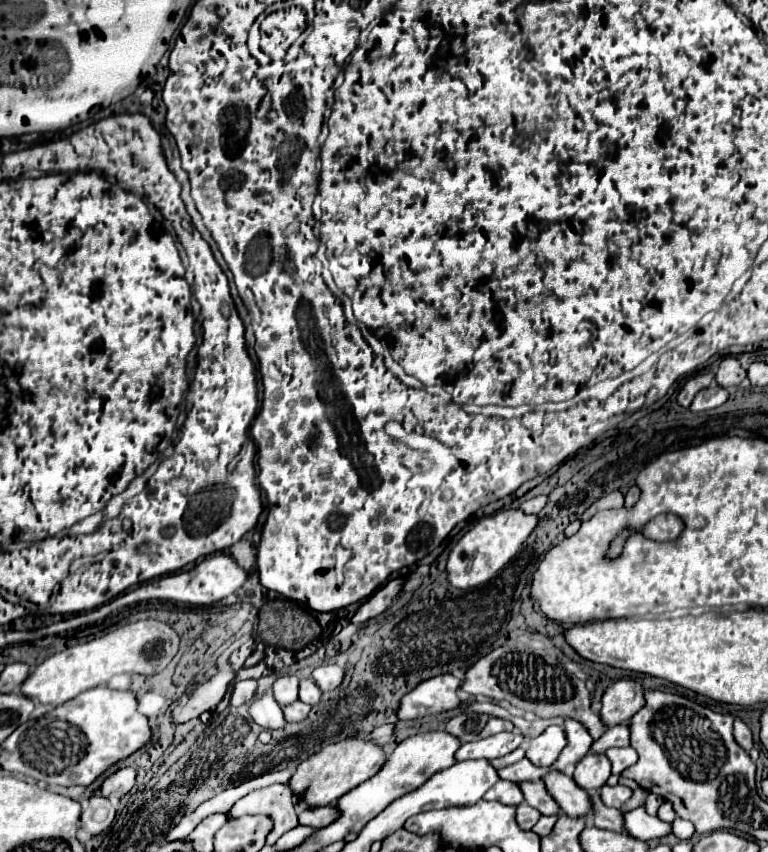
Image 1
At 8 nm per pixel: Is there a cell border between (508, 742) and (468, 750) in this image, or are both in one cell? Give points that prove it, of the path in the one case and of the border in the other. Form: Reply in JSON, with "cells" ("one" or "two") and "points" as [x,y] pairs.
{"cells":"one","points":[[486,748]]}

